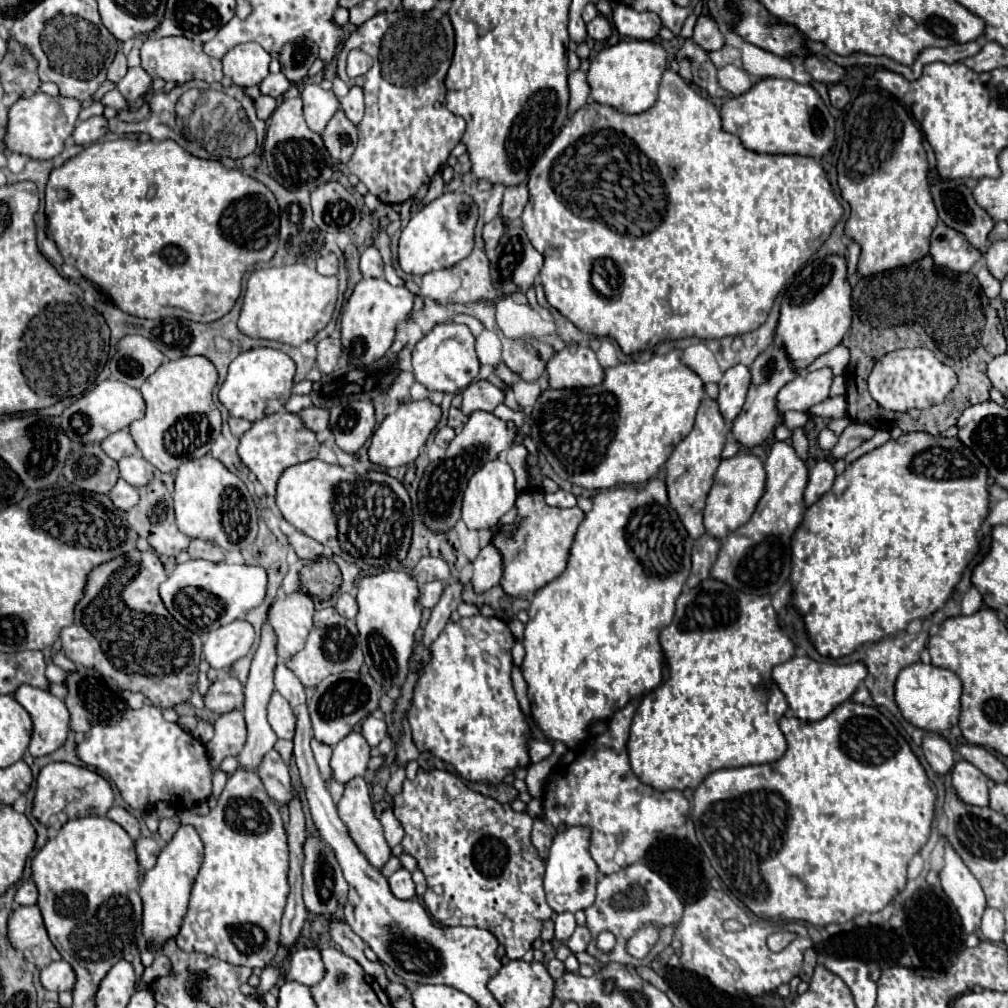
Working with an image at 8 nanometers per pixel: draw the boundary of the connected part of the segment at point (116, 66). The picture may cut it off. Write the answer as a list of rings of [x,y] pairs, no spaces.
[[[119,48],[113,64],[111,64],[109,70],[107,70],[107,80],[119,82],[119,78],[123,78],[123,74],[127,74],[127,58],[125,58],[125,54],[123,54],[121,48]]]

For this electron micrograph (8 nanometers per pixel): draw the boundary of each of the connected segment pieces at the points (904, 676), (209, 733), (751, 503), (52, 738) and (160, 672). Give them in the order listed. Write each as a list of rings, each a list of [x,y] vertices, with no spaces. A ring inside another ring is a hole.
[[[923,662],[911,664],[905,670],[901,670],[895,682],[895,702],[901,714],[913,726],[923,730],[947,732],[951,726],[955,726],[961,712],[961,702],[959,702],[961,692],[963,692],[963,684],[955,672],[947,668],[937,668],[933,664],[923,664]]]
[[[199,721],[192,735],[194,738],[197,738],[197,740],[207,743],[214,736],[213,725],[208,722]]]
[[[741,450],[733,458],[721,460],[705,506],[707,532],[719,540],[725,540],[733,530],[737,530],[739,526],[743,526],[743,522],[751,518],[759,498],[763,496],[763,490],[765,490],[765,468],[759,456],[751,454],[749,450]]]
[[[19,686],[15,700],[31,714],[33,736],[29,744],[31,756],[47,756],[61,748],[69,734],[69,710],[63,700],[51,692]]]
[[[133,550],[131,554],[119,556],[119,558],[111,560],[111,562],[105,562],[105,564],[97,566],[97,568],[89,574],[87,588],[85,588],[85,596],[81,598],[81,602],[79,602],[77,608],[75,608],[75,622],[73,622],[69,628],[63,628],[63,630],[61,630],[61,644],[63,644],[65,656],[71,658],[75,664],[85,666],[85,668],[95,668],[95,670],[99,670],[105,678],[113,678],[113,680],[119,684],[119,688],[123,688],[123,690],[145,694],[157,708],[175,708],[177,704],[189,702],[189,698],[191,698],[191,686],[197,684],[199,662],[201,662],[201,638],[199,638],[195,632],[191,632],[191,630],[187,630],[185,626],[181,626],[181,624],[167,612],[163,600],[159,598],[159,584],[161,584],[165,578],[167,578],[165,568],[163,568],[159,556],[157,556],[153,550],[149,550],[149,552]]]

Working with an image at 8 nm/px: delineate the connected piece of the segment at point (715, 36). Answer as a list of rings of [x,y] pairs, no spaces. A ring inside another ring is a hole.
[[[701,14],[701,16],[697,18],[697,24],[695,24],[695,30],[693,30],[691,40],[693,40],[697,46],[701,46],[703,50],[707,50],[707,52],[719,50],[719,48],[723,48],[723,44],[725,44],[723,34],[721,34],[717,22],[715,22],[711,16],[707,16],[707,14]]]

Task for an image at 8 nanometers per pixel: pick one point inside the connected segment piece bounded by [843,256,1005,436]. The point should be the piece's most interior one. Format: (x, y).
(945, 314)

